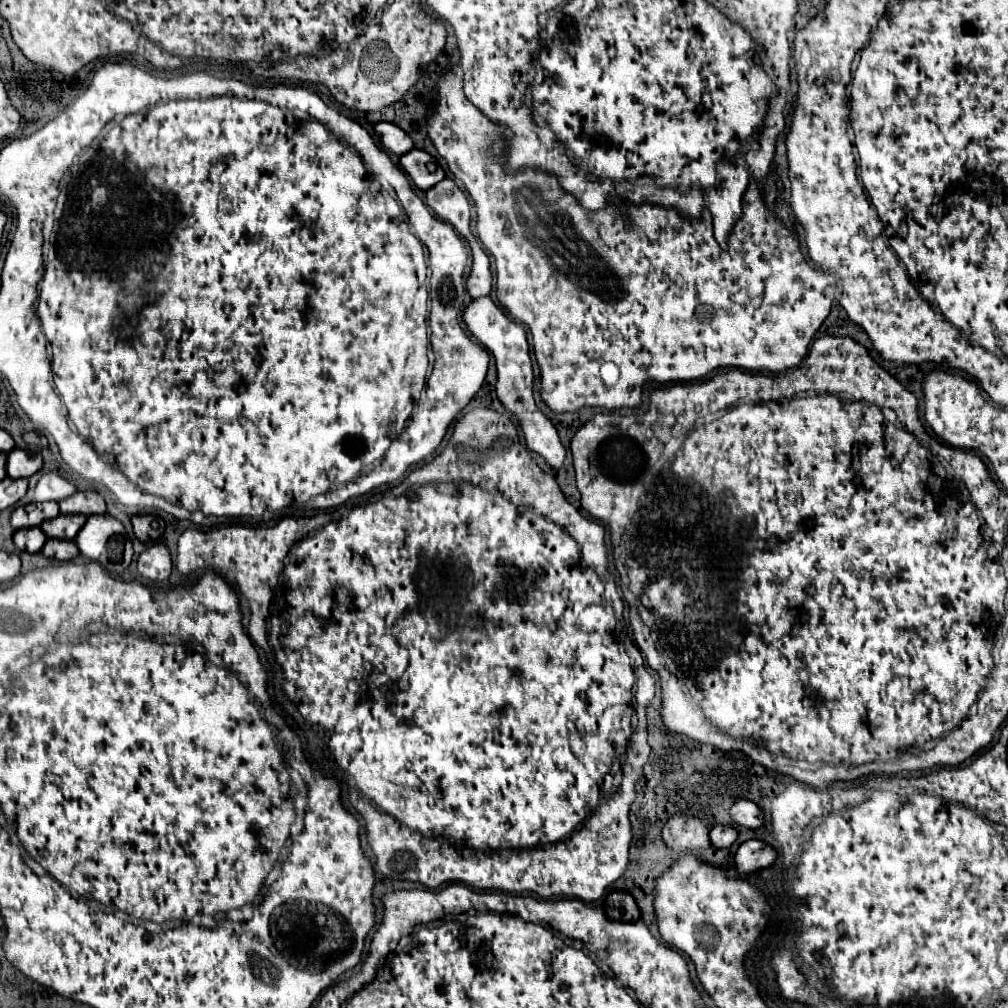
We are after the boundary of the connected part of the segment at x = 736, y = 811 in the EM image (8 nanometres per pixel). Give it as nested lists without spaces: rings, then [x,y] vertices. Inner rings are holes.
[[[739,800],[737,804],[733,804],[731,818],[737,826],[747,826],[747,828],[753,828],[753,830],[763,824],[761,808],[751,800]]]

